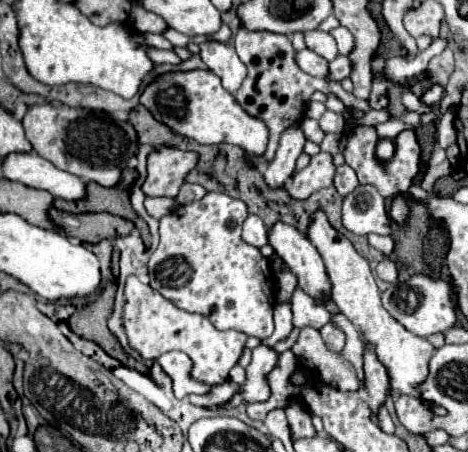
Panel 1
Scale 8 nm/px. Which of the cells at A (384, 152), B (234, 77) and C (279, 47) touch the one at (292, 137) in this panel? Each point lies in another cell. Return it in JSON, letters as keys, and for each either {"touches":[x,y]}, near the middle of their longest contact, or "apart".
{"A":"apart","B":"apart","C":{"touches":[278,143]}}

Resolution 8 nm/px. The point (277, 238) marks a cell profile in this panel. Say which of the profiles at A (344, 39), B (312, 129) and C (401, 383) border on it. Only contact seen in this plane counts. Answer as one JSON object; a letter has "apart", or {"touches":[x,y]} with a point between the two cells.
{"A":"apart","B":"apart","C":{"touches":[322,262]}}

